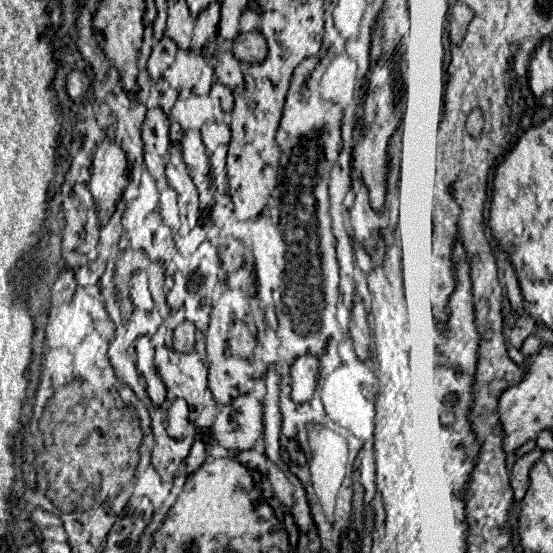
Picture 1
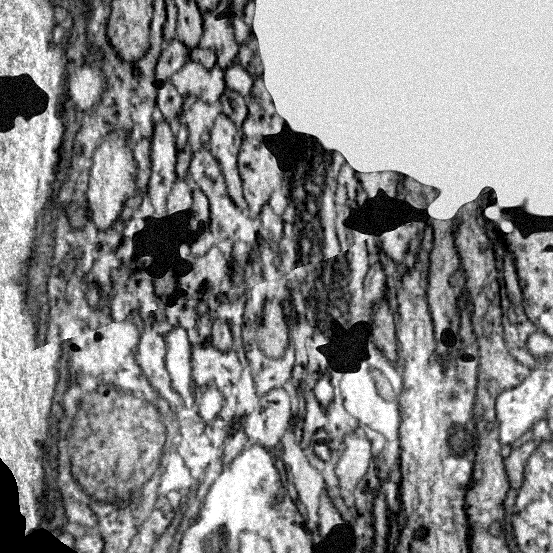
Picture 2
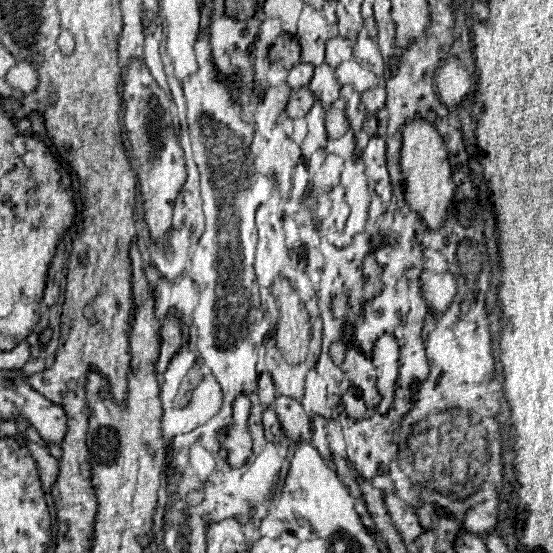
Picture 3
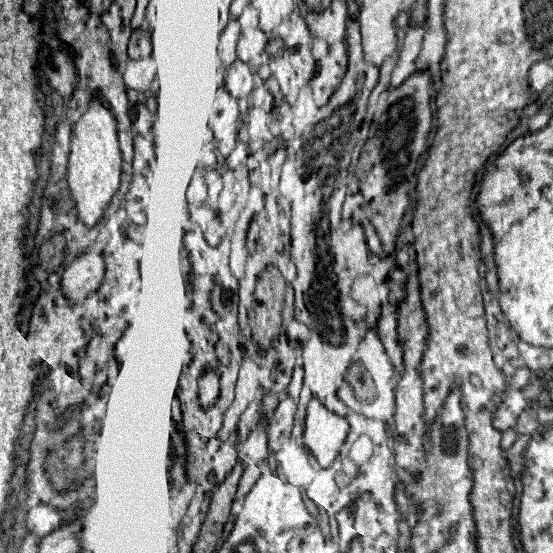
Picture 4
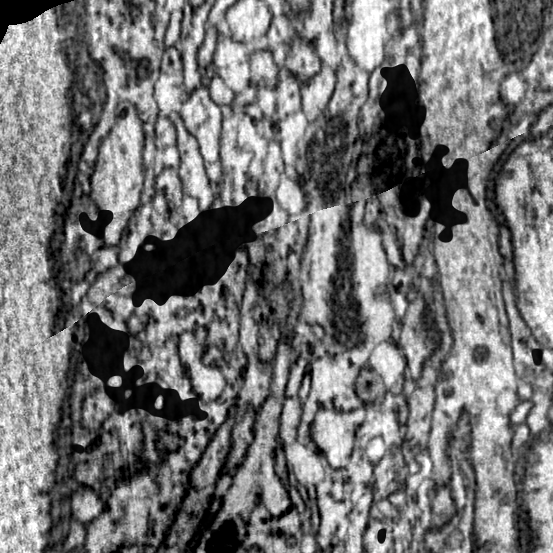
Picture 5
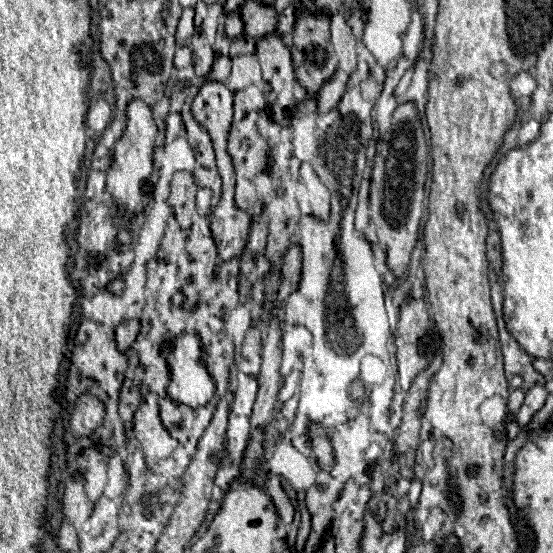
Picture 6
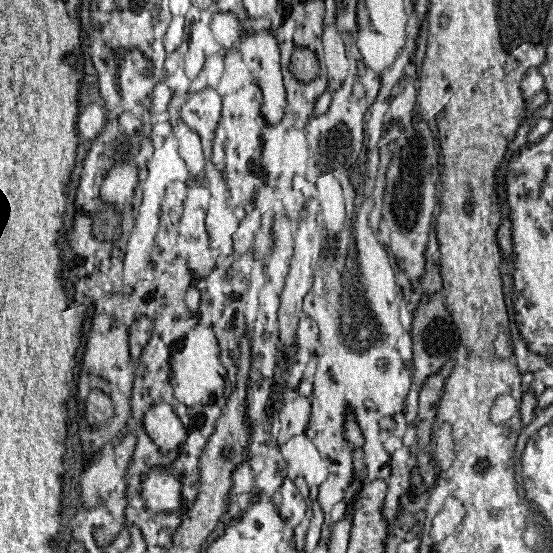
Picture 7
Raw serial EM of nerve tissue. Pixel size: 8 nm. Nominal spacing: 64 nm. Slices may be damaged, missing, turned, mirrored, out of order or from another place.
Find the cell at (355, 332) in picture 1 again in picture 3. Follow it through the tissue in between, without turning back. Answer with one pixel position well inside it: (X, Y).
(170, 332)

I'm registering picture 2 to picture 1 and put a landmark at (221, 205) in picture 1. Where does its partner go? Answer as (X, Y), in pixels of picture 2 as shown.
(229, 209)

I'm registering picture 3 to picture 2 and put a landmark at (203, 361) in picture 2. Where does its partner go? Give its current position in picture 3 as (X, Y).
(361, 366)

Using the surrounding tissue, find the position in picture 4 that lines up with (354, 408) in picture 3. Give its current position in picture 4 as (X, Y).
(208, 402)

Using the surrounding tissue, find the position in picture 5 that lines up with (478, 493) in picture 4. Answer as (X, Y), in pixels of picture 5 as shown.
(478, 494)

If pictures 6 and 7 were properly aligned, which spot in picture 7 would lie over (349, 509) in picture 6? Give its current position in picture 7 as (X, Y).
(360, 503)

